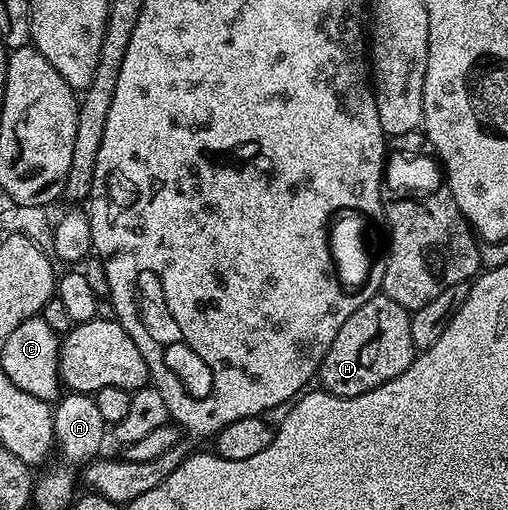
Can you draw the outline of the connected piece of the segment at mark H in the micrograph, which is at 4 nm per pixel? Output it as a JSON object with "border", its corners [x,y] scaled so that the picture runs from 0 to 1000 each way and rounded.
{"border":[[[722,580],[713,598],[685,618],[669,649],[661,649],[661,665],[654,665],[654,680],[646,680],[622,733],[640,769],[663,778],[717,775],[764,751],[764,743],[780,743],[780,735],[813,712],[819,686],[811,673],[809,608],[770,582],[742,580]]]}

